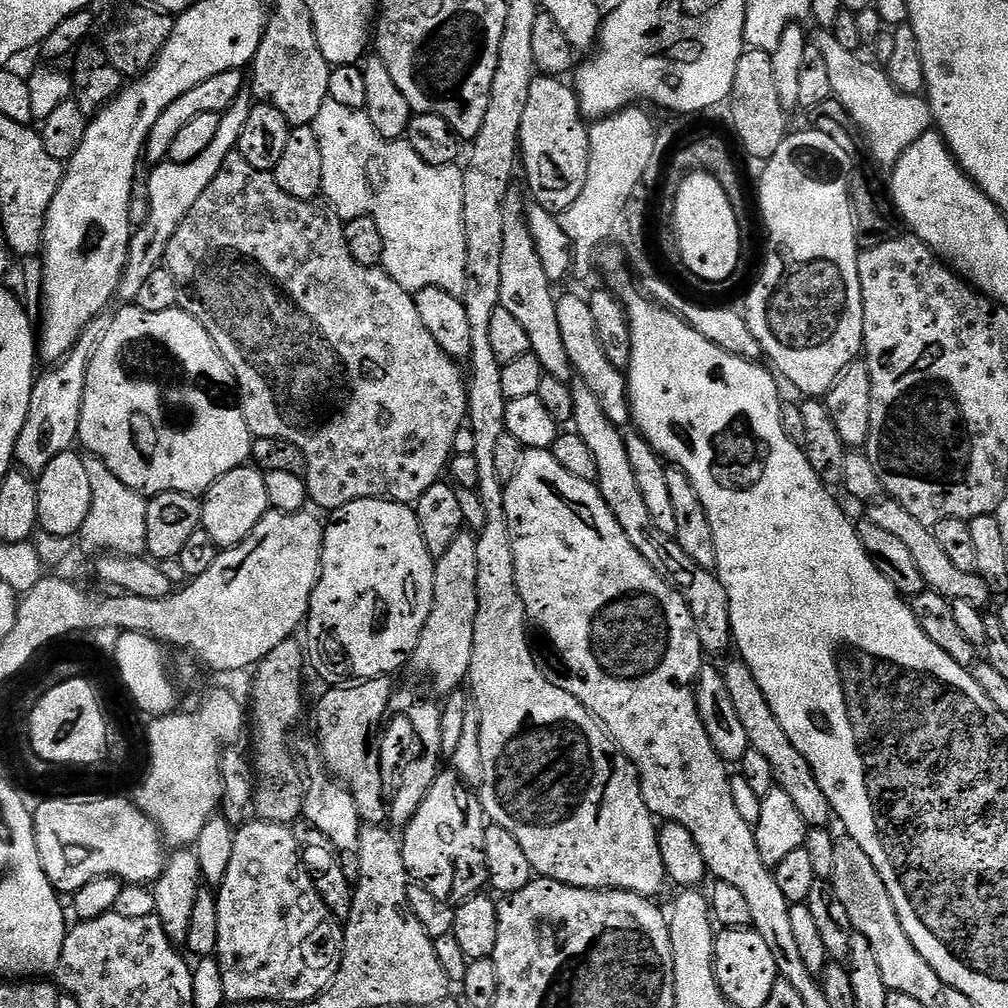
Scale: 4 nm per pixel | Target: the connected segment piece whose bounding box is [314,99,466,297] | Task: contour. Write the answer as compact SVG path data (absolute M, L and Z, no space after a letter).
M331 99L325 102L322 110L318 110L318 118L314 127L318 134L318 147L322 150L322 186L324 187L322 196L323 199L329 200L327 203L330 205L331 211L345 222L359 216L370 216L374 222L378 222L378 230L382 230L384 246L384 263L382 267L390 278L394 278L394 282L398 282L398 286L402 286L413 294L430 287L444 289L447 293L463 297L466 286L466 240L464 227L462 226L463 187L465 186L463 169L456 164L444 168L430 167L428 163L418 157L418 154L414 154L414 150L408 145L407 139L387 140L382 138L382 134L378 134L378 130L374 130L367 112L347 108Z

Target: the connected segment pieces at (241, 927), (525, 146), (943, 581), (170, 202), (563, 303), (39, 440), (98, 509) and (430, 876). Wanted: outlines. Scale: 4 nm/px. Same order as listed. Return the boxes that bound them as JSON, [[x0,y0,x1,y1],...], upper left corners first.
[[214,818,344,1006],[520,75,590,214],[866,498,993,610],[118,91,254,302],[556,292,632,429],[15,319,106,474],[78,455,148,556],[402,770,489,906]]

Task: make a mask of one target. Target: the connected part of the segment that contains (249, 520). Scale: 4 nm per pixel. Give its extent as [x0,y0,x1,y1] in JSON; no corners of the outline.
[200,466,270,549]

